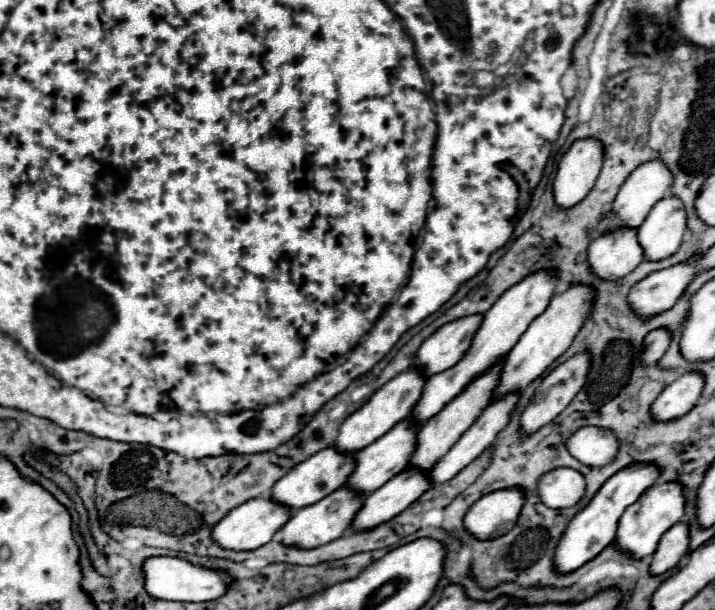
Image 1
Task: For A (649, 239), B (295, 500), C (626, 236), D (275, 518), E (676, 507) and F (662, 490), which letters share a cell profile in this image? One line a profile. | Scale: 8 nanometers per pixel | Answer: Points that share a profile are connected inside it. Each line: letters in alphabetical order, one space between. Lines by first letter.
A
B
C
D
E F

